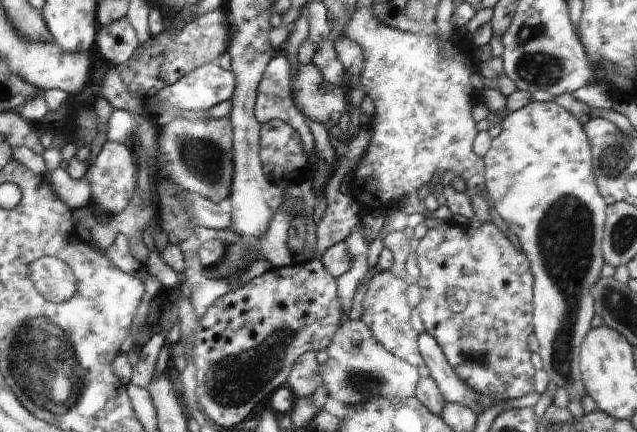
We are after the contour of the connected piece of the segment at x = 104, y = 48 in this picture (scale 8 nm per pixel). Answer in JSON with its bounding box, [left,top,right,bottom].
[97,17,139,67]

